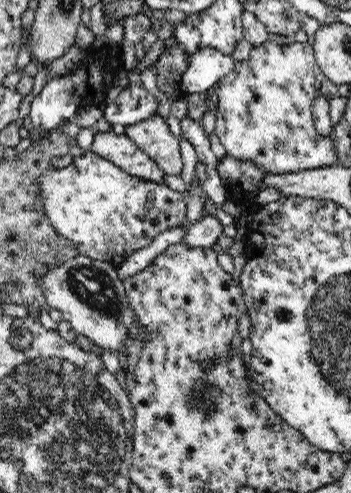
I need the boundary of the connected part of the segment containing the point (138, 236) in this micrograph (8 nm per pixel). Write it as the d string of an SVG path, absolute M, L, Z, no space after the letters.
M91 151L75 158L68 167L47 171L39 179L39 188L45 204L45 214L49 216L55 230L75 244L80 255L110 263L115 268L136 251L141 251L153 243L163 231L189 225L185 192L173 190L163 182L131 175Z

